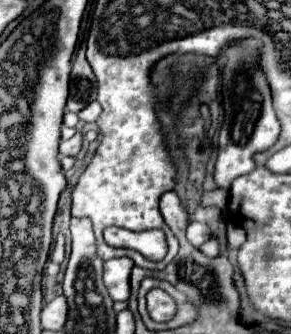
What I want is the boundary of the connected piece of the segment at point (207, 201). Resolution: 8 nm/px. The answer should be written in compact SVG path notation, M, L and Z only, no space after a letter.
M213 189L213 191L203 192L200 206L223 209L227 205L227 195L229 195L227 189Z

